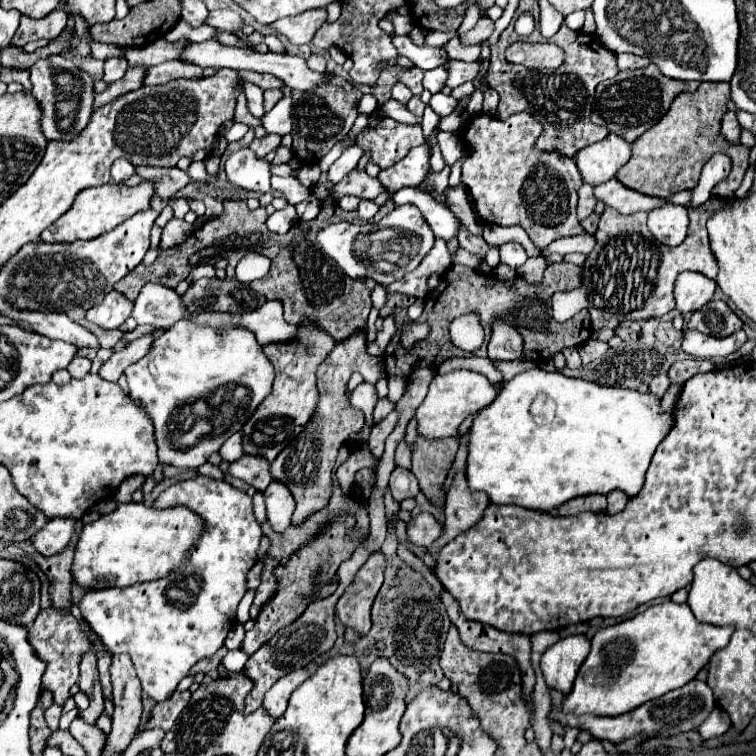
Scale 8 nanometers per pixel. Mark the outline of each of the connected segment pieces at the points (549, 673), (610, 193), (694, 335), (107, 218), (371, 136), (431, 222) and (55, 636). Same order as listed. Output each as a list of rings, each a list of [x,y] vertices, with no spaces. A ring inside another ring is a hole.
[[[582,634],[568,636],[550,646],[542,654],[542,664],[540,664],[546,684],[566,696],[588,652],[590,652],[590,640]]]
[[[616,178],[596,186],[594,198],[598,202],[604,202],[610,208],[616,208],[622,214],[634,214],[634,212],[640,212],[640,210],[648,212],[648,210],[654,210],[656,206],[666,204],[666,200],[652,198],[652,196],[648,198],[648,196],[642,196],[642,194],[630,190],[630,188],[622,188],[622,184],[616,182]]]
[[[686,330],[682,338],[682,350],[694,358],[724,358],[734,354],[744,342],[746,342],[744,330],[738,330],[728,338],[714,338],[698,330]]]
[[[142,182],[134,188],[126,186],[126,184],[102,184],[102,186],[94,186],[94,188],[86,188],[82,190],[72,208],[68,212],[64,212],[64,216],[60,216],[50,228],[46,228],[40,236],[42,242],[50,242],[50,244],[70,244],[76,240],[92,240],[98,238],[106,232],[110,232],[112,228],[116,228],[118,224],[122,224],[126,218],[130,218],[134,212],[148,208],[150,206],[150,198],[154,194],[154,186],[152,182]]]
[[[384,118],[374,130],[362,130],[358,134],[358,144],[364,152],[370,152],[370,160],[380,168],[390,168],[414,146],[422,146],[424,142],[426,140],[420,124],[406,126],[394,122],[392,118]]]
[[[412,186],[412,188],[402,188],[396,194],[392,194],[392,200],[396,206],[402,204],[412,204],[416,206],[422,216],[426,218],[428,226],[432,228],[432,232],[444,240],[450,240],[454,236],[458,236],[458,226],[460,220],[442,204],[438,204],[434,198],[430,198],[426,192],[422,192],[420,188]]]
[[[46,608],[40,610],[38,618],[28,630],[28,640],[34,646],[36,654],[46,660],[48,668],[42,676],[44,688],[48,688],[54,694],[54,702],[62,706],[66,698],[70,698],[70,686],[78,682],[78,664],[80,664],[80,654],[90,650],[90,640],[88,636],[80,630],[76,618],[70,612],[60,612],[56,608]]]

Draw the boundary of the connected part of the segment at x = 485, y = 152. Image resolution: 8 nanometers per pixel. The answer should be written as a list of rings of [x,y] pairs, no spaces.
[[[484,112],[470,116],[466,128],[462,126],[464,146],[468,146],[468,156],[462,162],[462,182],[466,184],[466,188],[470,188],[474,208],[484,222],[498,226],[518,224],[528,232],[530,240],[536,246],[546,248],[550,242],[558,238],[582,234],[584,230],[576,218],[578,190],[574,188],[574,176],[580,176],[576,160],[558,152],[536,150],[534,142],[540,134],[542,134],[540,124],[526,112],[512,114],[508,120],[498,120],[496,116]]]

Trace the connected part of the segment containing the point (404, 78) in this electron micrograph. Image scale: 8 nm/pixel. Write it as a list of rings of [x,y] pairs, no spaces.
[[[412,68],[412,70],[404,70],[404,72],[398,72],[398,82],[406,84],[412,94],[422,94],[422,70],[420,68]]]

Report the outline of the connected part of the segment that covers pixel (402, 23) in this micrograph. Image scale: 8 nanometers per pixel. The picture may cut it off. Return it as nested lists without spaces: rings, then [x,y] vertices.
[[[390,12],[388,16],[390,16],[392,24],[394,24],[394,34],[410,34],[410,30],[412,30],[412,18],[400,16],[398,12]]]

